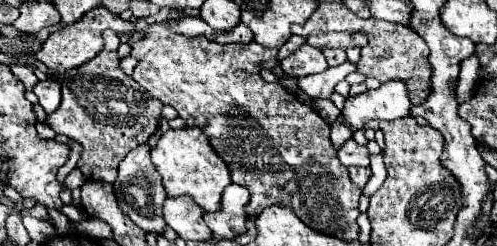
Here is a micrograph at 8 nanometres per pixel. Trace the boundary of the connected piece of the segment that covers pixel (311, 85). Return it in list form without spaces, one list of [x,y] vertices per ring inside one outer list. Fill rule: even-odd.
[[[344,61],[342,65],[336,65],[336,67],[328,67],[326,71],[322,73],[316,73],[316,75],[306,75],[298,81],[298,87],[310,95],[312,99],[328,99],[332,93],[334,93],[334,87],[338,81],[346,79],[346,75],[350,75],[352,71],[356,71],[356,67],[350,63],[350,61]]]

